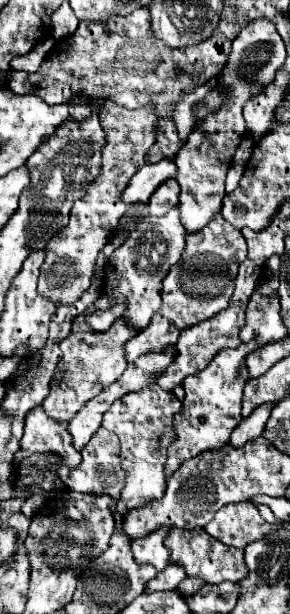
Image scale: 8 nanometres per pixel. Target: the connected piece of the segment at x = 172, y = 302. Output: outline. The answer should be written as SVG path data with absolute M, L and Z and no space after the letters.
M220 212L198 232L186 234L186 248L180 256L180 260L168 270L168 274L162 280L162 308L152 316L150 324L140 332L140 336L134 336L128 340L126 356L128 362L136 360L144 352L150 352L154 348L164 348L168 344L176 344L178 336L184 328L194 326L216 312L228 308L230 296L234 292L234 280L238 274L238 266L246 256L246 240L240 230L232 228Z

